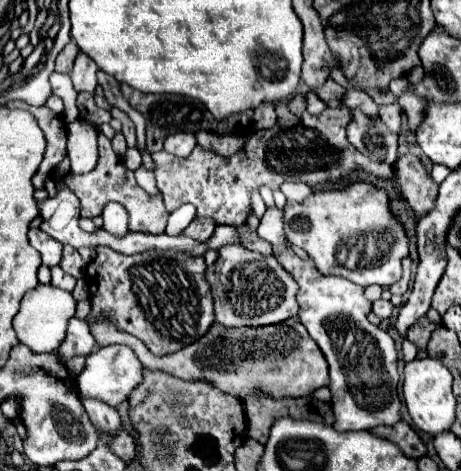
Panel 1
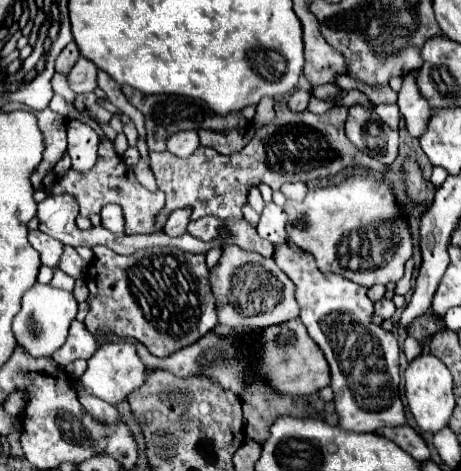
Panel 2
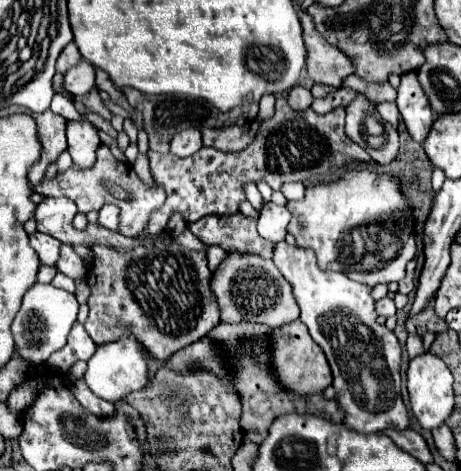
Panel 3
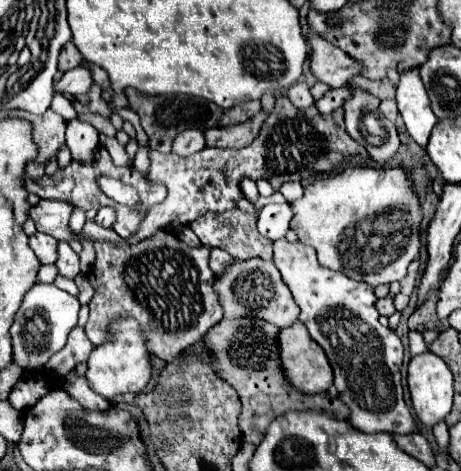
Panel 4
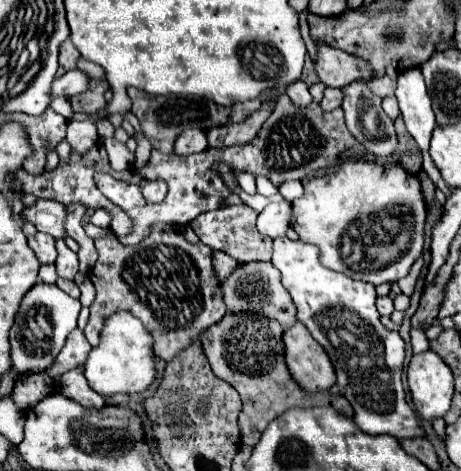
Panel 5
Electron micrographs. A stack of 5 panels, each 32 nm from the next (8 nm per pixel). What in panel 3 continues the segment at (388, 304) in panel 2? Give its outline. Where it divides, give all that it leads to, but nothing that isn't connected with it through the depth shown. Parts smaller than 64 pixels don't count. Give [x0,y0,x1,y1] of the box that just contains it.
[376,298,396,318]

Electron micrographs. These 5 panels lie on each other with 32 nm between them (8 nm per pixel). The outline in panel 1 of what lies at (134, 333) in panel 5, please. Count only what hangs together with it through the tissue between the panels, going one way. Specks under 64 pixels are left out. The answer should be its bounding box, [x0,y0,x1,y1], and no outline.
[76,346,142,406]

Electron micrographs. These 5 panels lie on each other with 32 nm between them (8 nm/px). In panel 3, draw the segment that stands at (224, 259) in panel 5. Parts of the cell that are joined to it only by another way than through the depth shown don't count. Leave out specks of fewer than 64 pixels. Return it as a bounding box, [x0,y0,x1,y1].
[208,246,226,270]

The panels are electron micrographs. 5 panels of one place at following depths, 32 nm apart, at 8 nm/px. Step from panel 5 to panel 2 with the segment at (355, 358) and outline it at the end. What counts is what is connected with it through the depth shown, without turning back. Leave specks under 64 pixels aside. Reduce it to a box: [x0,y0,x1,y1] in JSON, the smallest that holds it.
[274,244,406,432]

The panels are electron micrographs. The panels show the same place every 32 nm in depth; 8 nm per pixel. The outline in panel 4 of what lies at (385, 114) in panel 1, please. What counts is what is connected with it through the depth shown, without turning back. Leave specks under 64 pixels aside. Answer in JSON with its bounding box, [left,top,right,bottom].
[380,100,398,122]

